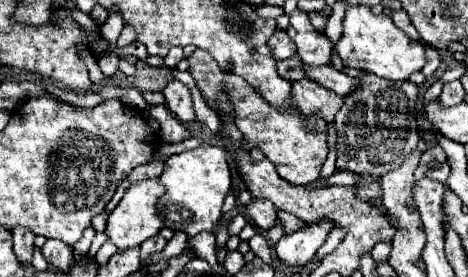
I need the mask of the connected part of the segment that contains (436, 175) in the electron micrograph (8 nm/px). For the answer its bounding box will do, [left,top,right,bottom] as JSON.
[426,162,450,183]

